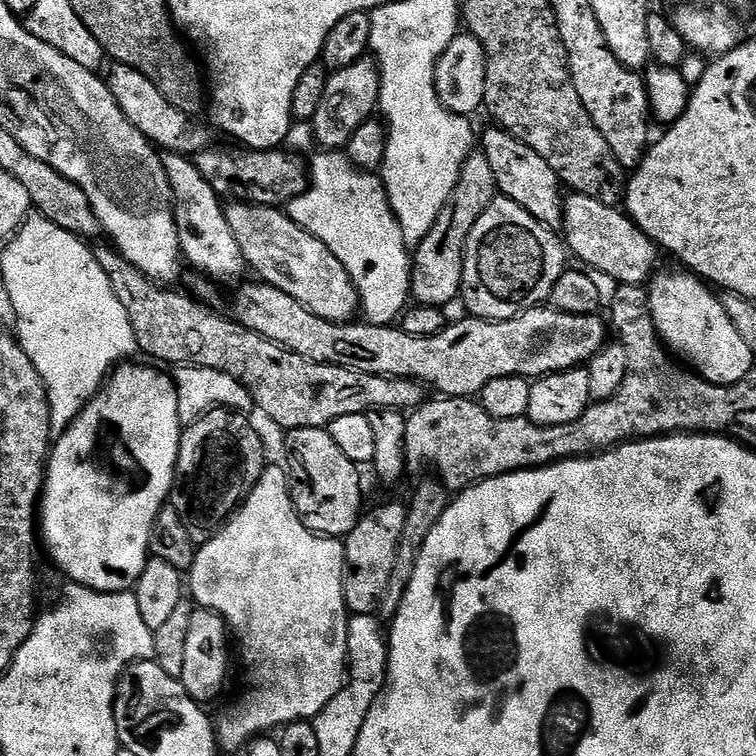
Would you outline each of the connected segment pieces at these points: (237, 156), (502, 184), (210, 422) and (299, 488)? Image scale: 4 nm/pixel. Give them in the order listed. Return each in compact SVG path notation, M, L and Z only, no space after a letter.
M211 147L195 157L202 178L214 186L222 198L239 198L250 204L261 204L267 208L287 206L294 198L301 196L310 183L310 168L299 155L288 150L239 150L227 152L224 148Z
M499 126L491 127L485 130L484 136L482 132L482 154L490 162L490 170L494 170L499 195L518 202L518 206L522 206L522 210L526 210L526 214L534 217L539 224L553 230L559 229L564 222L564 200L560 196L562 181L556 177L554 170L550 170L546 158L542 158L538 150L526 146L526 142L511 136Z
M221 406L212 409L205 416L199 416L193 424L183 429L180 438L170 506L178 514L182 526L186 526L190 538L198 546L205 544L232 519L236 509L252 493L252 488L258 482L258 478L262 478L266 467L264 444L260 441L259 434L252 429L251 422L236 412L227 412L228 410L227 407Z
M327 428L287 429L284 448L288 451L288 489L296 512L311 532L329 538L347 538L365 511L361 469L338 447Z

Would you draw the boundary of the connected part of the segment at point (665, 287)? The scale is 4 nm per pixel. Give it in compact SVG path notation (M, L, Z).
M657 271L647 285L648 309L664 347L712 384L736 384L744 380L754 366L754 353L746 346L742 334L738 334L738 326L730 322L723 299L699 276L679 271Z

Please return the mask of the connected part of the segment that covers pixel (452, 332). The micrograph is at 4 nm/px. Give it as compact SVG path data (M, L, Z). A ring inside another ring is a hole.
M263 282L245 283L236 296L235 319L243 327L249 328L259 336L264 336L278 346L297 352L302 358L313 360L319 364L333 364L339 368L349 368L362 374L391 376L398 379L417 381L429 389L437 388L437 393L449 396L475 397L486 386L486 382L494 382L494 378L510 378L522 376L539 378L552 376L555 372L567 372L570 368L579 368L593 360L605 344L609 343L610 328L599 319L599 315L575 316L559 312L551 306L541 306L526 310L521 316L509 320L477 320L467 318L449 323L438 334L430 338L414 338L406 334L403 327L386 324L370 324L367 322L345 322L335 324L329 320L318 318L302 302L290 298L281 288L275 288Z

